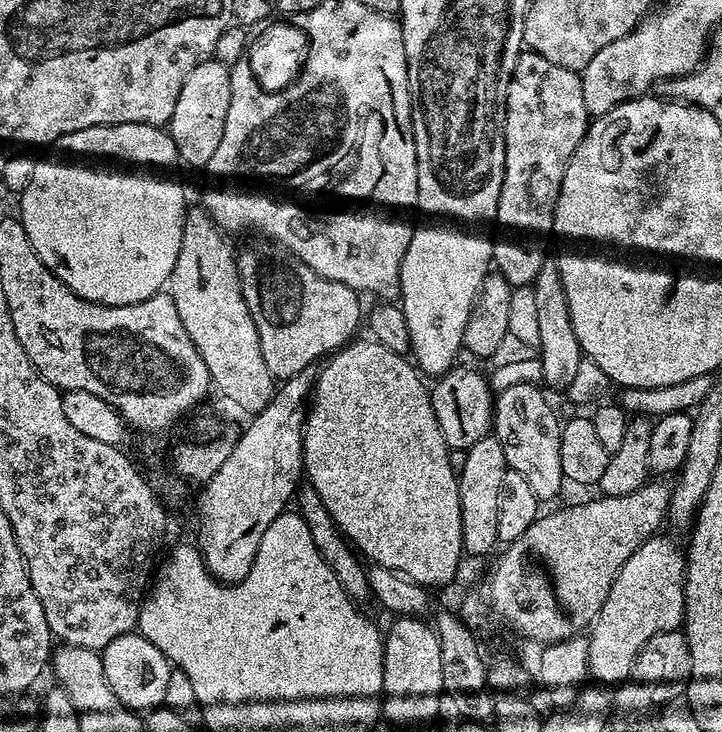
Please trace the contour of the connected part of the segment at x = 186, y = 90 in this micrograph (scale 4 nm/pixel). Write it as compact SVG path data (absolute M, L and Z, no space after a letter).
M216 59L203 60L182 82L182 94L174 102L174 114L166 125L172 137L179 163L192 168L207 169L222 142L222 130L226 130L226 113L230 111L230 68Z

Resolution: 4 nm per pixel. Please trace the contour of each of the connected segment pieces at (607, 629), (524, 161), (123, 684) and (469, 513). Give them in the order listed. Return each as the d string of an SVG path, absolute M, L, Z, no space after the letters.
M665 534L650 537L618 570L614 582L610 586L610 594L606 594L606 602L602 602L602 610L590 625L588 638L588 675L601 686L619 686L631 677L632 667L639 652L647 644L651 636L660 632L677 631L684 623L684 581L686 579L686 552Z
M531 50L521 51L510 78L504 119L504 177L495 219L509 232L493 243L492 264L513 288L531 286L542 270L546 252L540 232L552 232L566 166L590 123L580 78L581 73L554 66Z
M133 630L114 638L102 649L102 666L106 670L106 682L110 682L110 690L118 694L118 698L137 714L147 714L154 708L164 704L166 685L170 682L170 674L174 665L168 661L166 654L154 646L139 631Z
M495 435L483 436L481 440L474 442L474 446L467 449L466 466L458 473L458 479L462 510L462 546L469 557L471 555L491 557L497 551L500 544L498 493L502 490L502 478L506 478L509 470L506 454L502 454L502 446L496 441Z

